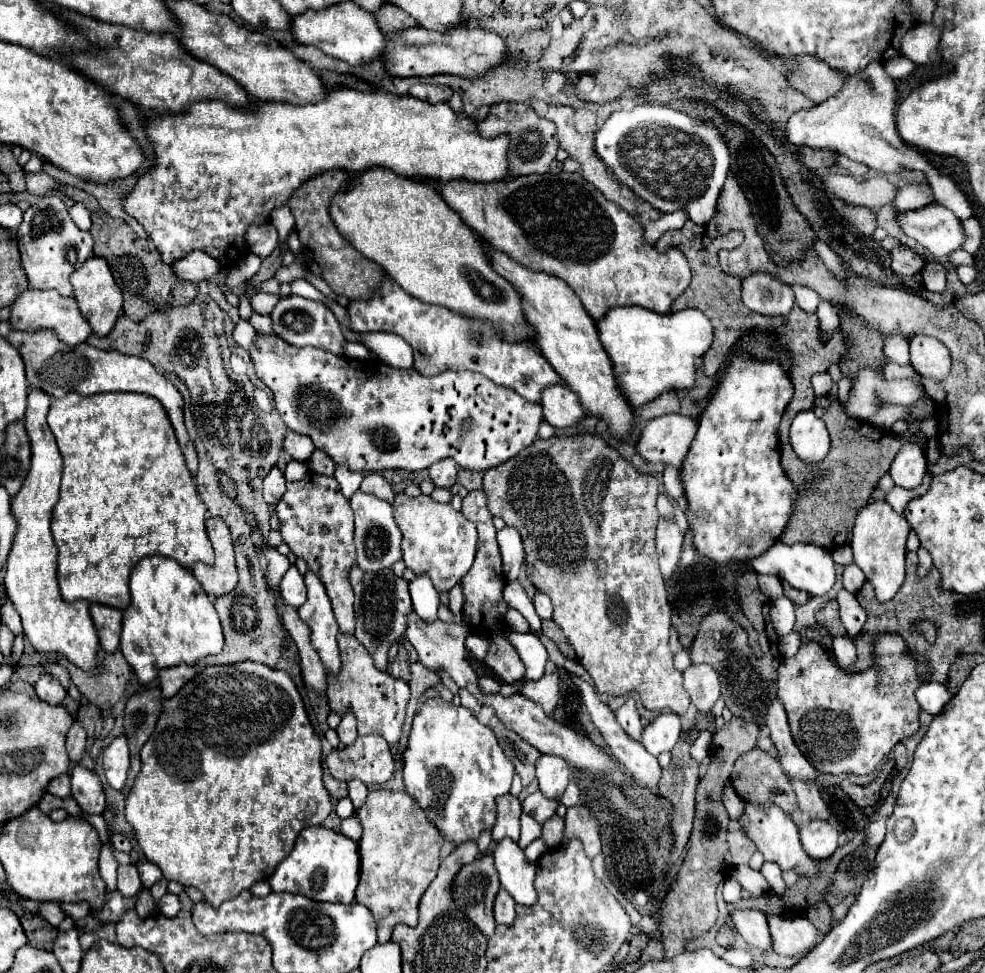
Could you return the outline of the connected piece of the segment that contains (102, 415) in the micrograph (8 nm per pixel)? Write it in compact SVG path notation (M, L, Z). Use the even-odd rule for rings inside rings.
M69 392L65 398L61 400L53 400L49 414L47 414L47 422L51 432L55 434L57 440L57 448L59 454L63 458L63 476L61 476L61 498L53 508L53 520L51 520L51 532L55 538L55 544L59 548L59 562L57 562L57 578L59 578L59 588L61 588L61 596L67 602L75 602L75 600L87 600L87 602L99 602L99 604L107 604L113 608L127 608L131 594L129 594L129 574L133 570L133 566L145 558L145 556L167 556L173 558L177 562L181 562L185 568L191 568L195 562L205 562L205 564L213 564L215 562L215 554L213 554L213 546L209 544L207 532L205 532L205 504L201 502L193 476L185 466L183 454L179 450L175 432L171 428L171 422L167 418L165 408L161 406L159 400L145 396L145 394L95 394L95 396L79 396L77 392Z

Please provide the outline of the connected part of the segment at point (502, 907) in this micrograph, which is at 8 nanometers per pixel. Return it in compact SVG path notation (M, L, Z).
M501 888L495 898L495 922L513 926L513 920L515 920L515 900L509 896L509 892Z

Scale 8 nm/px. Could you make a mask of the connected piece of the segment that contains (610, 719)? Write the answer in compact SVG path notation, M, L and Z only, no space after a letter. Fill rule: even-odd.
M611 710L609 712L589 712L589 714L593 718L593 724L601 732L605 744L611 748L613 756L627 768L629 774L633 774L633 778L641 786L655 790L661 780L661 772L659 772L661 766L657 764L657 758L649 754L641 742L631 740L621 730Z

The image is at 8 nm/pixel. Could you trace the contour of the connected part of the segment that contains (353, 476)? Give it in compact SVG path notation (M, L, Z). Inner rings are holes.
M337 466L335 468L335 480L339 482L339 488L343 492L345 498L351 498L359 486L361 486L361 480L363 480L363 472L353 472L345 466Z

